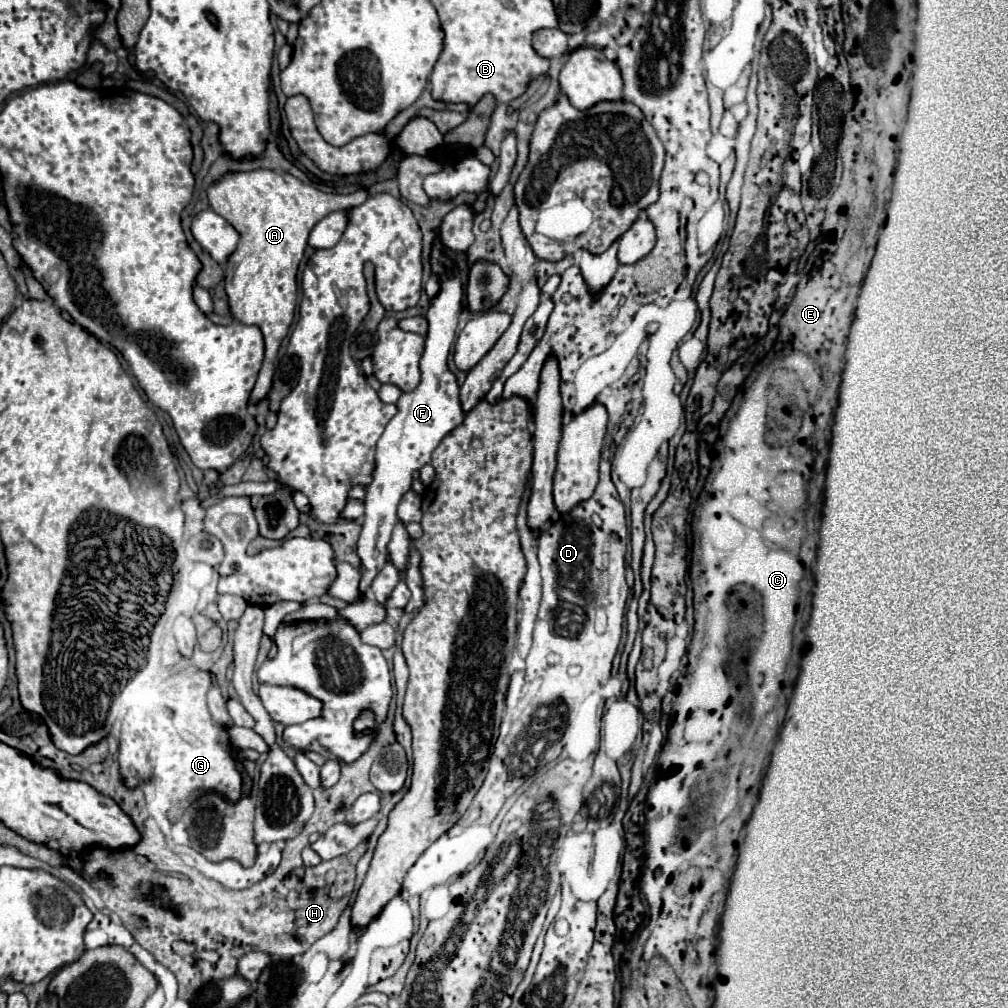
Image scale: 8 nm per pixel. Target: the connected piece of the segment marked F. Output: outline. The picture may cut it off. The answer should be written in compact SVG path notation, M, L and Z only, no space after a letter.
M436 237L434 249L432 249L432 271L440 275L440 293L432 299L430 309L426 313L430 327L428 327L428 337L426 337L426 349L420 359L422 381L414 391L402 393L402 397L398 399L398 413L386 425L382 437L378 439L374 481L366 489L366 499L364 499L366 513L364 513L362 533L358 539L358 555L362 559L362 581L360 581L362 591L370 587L372 579L378 575L380 567L386 563L384 559L386 545L390 541L390 533L394 525L398 523L396 509L402 495L412 485L412 473L422 469L426 463L430 463L430 455L438 447L438 443L454 427L458 427L464 421L464 411L460 405L460 387L454 373L448 369L448 353L456 337L458 313L462 309L464 291L462 291L460 279L458 277L448 279L440 263L452 263L452 261L442 255L442 243L440 243L440 237Z

